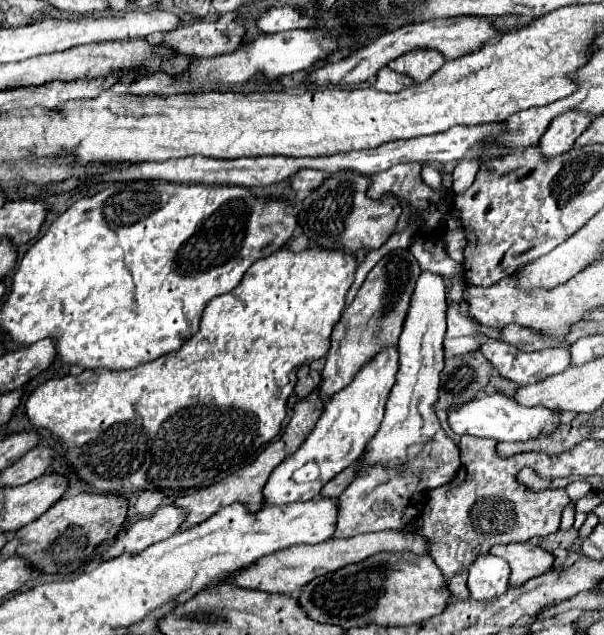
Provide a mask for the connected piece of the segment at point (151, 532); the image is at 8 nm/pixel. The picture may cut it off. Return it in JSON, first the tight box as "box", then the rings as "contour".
{"box":[104,505,186,559],"contour":[[[176,505],[160,507],[152,517],[136,521],[124,535],[120,535],[104,553],[104,559],[122,555],[122,553],[136,553],[146,549],[152,543],[168,539],[174,535],[186,519],[186,511]]]}

